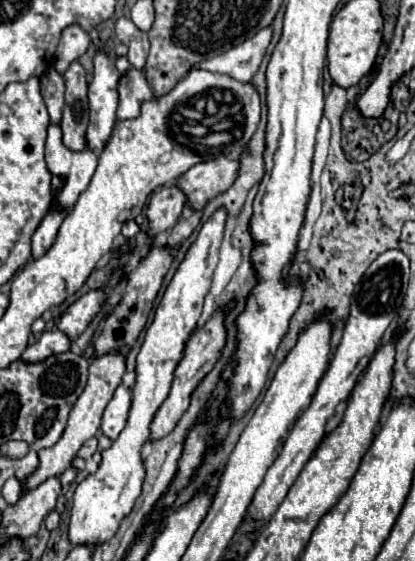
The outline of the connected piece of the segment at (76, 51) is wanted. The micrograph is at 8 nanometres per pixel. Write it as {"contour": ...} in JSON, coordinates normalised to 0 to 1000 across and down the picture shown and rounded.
{"contour":[[[183,43],[159,46],[149,53],[149,68],[145,68],[145,78],[140,78],[140,89],[130,100],[135,125],[145,132],[154,132],[159,121],[212,89],[212,78],[217,78],[217,64],[207,53],[198,53]]]}

